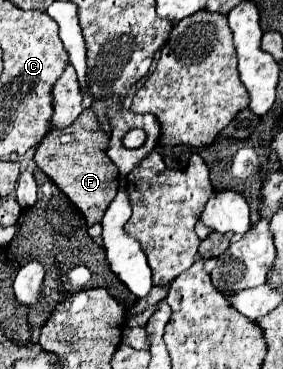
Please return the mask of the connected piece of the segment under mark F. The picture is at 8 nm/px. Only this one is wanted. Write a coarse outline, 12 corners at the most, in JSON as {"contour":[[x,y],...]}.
{"contour":[[84,109],[34,163],[88,227],[118,191],[110,133]]}

